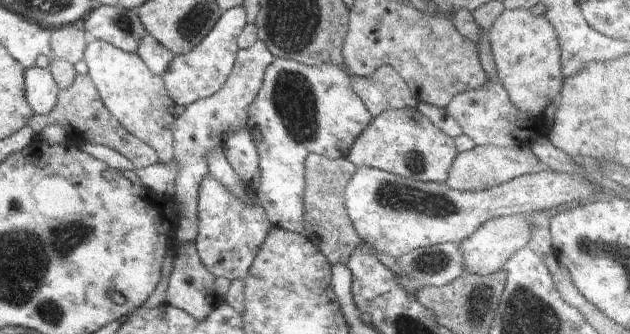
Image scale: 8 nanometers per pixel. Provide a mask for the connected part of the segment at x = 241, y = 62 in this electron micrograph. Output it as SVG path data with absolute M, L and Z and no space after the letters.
M260 40L246 50L238 50L235 63L224 83L213 95L198 99L189 104L183 114L177 115L173 128L173 158L176 161L177 177L173 198L180 206L180 220L176 232L175 247L188 241L193 241L197 233L197 202L202 178L207 177L209 168L206 162L207 154L216 147L223 148L224 138L228 131L245 126L250 103L256 98L265 75L265 70L271 62L277 59L268 47Z

